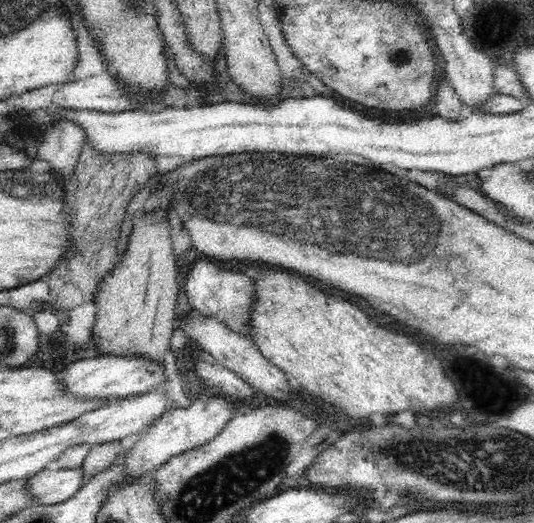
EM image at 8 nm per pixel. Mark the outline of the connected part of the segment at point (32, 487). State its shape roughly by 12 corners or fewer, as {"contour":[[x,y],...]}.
{"contour":[[49,467],[26,478],[39,505],[73,497],[84,484],[80,467]]}

